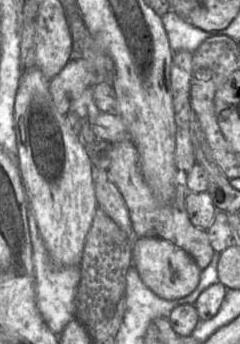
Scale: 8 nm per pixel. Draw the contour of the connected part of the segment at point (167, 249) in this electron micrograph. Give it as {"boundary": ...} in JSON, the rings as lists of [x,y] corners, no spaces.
{"boundary":[[[135,238],[132,244],[132,263],[143,283],[165,300],[176,300],[189,295],[200,280],[201,270],[194,259],[177,245],[162,238]]]}

